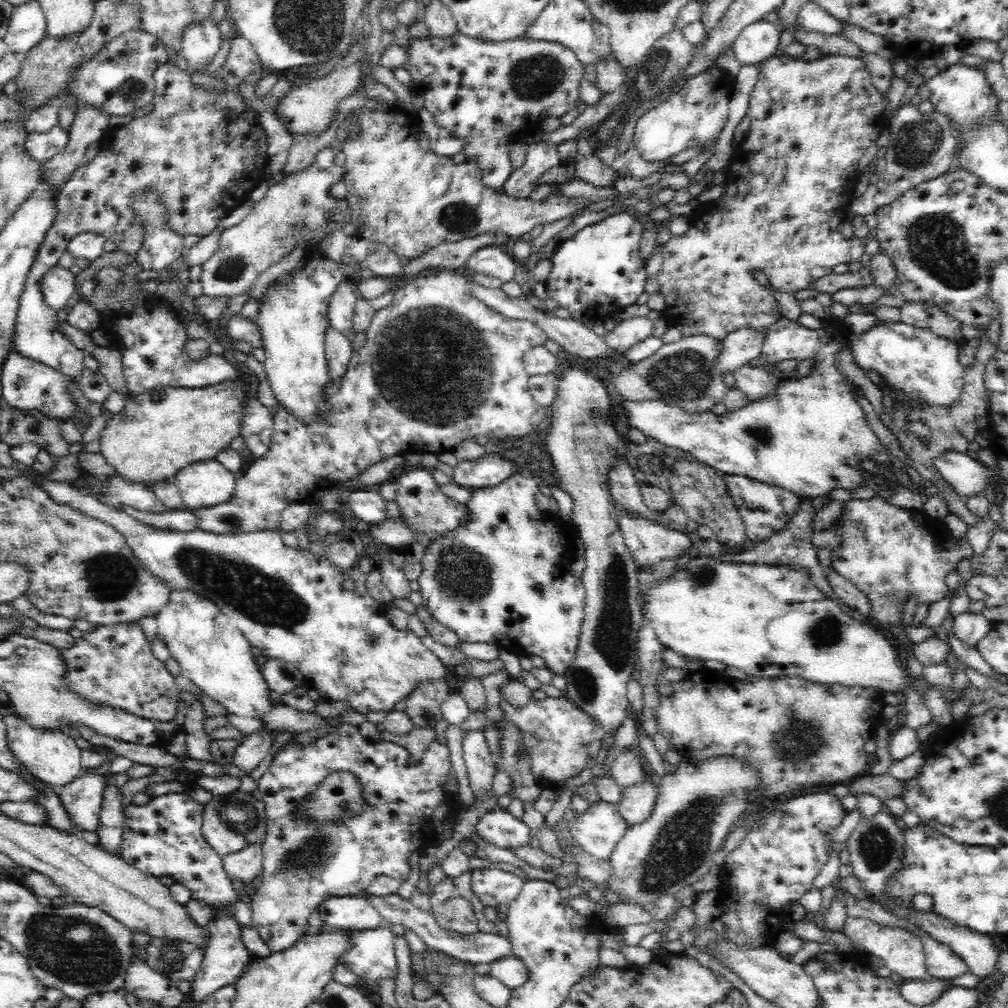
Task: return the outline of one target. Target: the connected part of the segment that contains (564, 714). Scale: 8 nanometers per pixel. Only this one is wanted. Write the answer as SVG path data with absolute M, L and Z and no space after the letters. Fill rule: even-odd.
M531 696L526 704L518 705L501 700L497 707L504 721L519 730L514 754L516 761L528 763L534 784L541 789L554 789L568 778L578 775L585 769L588 746L605 738L604 731L600 731L598 724L592 723L592 719L568 698L547 696L539 700ZM535 733L546 742L537 744L533 740Z

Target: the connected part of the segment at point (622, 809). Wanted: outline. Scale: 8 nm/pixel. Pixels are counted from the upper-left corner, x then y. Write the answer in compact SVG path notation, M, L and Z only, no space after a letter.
M650 780L624 790L623 799L617 804L617 809L626 823L626 830L650 818L657 796L658 789Z

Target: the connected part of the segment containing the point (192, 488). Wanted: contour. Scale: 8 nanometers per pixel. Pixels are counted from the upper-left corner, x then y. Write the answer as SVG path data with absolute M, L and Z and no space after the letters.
M212 459L178 472L172 480L186 509L198 512L230 501L235 492L237 474L230 473Z

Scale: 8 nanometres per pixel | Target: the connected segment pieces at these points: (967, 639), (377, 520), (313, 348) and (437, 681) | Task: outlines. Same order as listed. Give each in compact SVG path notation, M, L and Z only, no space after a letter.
M963 613L954 618L951 632L966 649L973 651L992 628L993 623L981 614Z
M358 489L349 491L347 494L348 506L355 519L368 523L368 526L380 525L385 520L387 504L378 493Z
M322 255L322 262L312 262L312 264L308 264L307 261L301 261L298 266L296 266L293 270L290 270L290 272L286 272L286 274L278 276L278 278L271 282L267 286L266 290L264 290L262 298L258 299L258 310L256 310L256 316L252 318L252 323L254 323L256 331L258 331L260 346L265 352L263 366L267 374L267 379L269 380L269 384L277 400L279 400L279 402L281 402L286 408L289 408L292 412L295 412L297 416L305 416L305 418L308 418L312 412L316 412L316 410L318 410L318 406L320 406L320 388L328 383L328 377L326 377L325 346L327 330L328 328L331 328L328 318L329 300L330 294L332 294L332 292L334 292L334 288L336 288L336 284L343 279L344 276L342 275L340 268L338 268L338 264Z
M420 678L418 684L404 698L406 707L403 710L415 727L434 727L442 719L440 703L449 694L449 678Z

